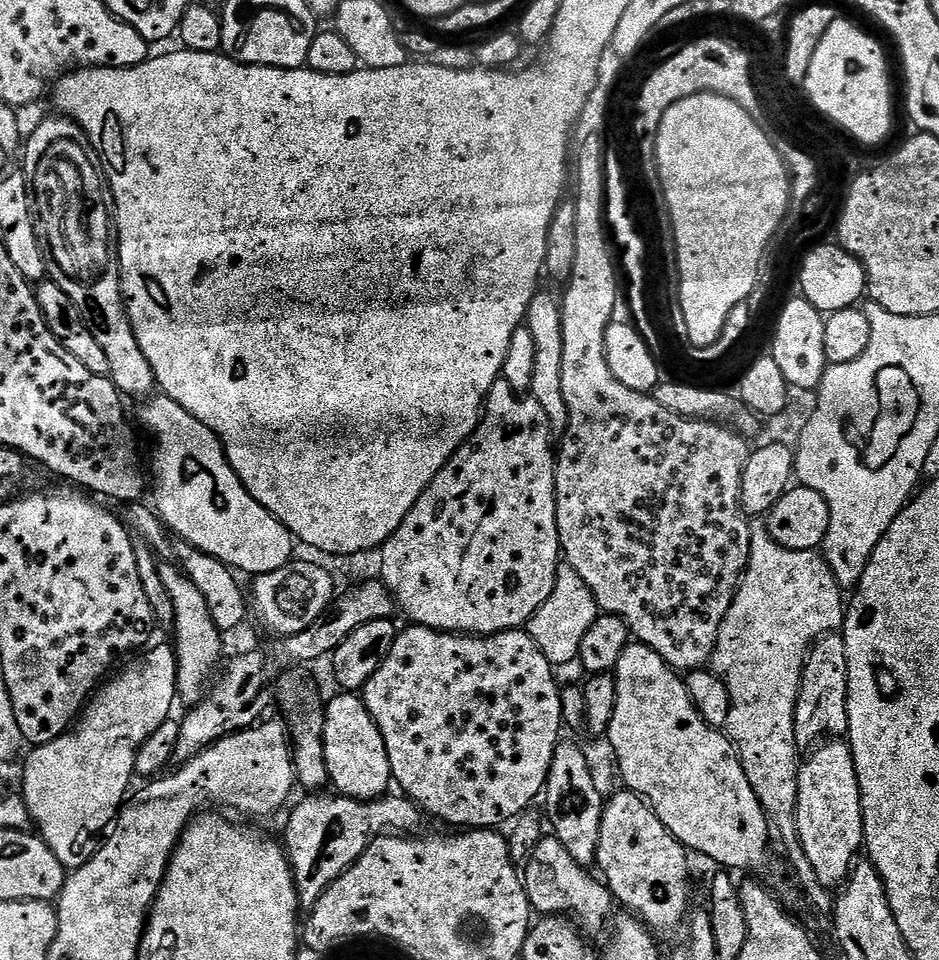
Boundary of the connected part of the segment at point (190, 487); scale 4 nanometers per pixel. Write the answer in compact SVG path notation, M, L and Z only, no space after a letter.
M156 394L147 401L140 416L156 435L156 504L155 511L165 525L185 544L202 550L228 565L237 573L249 572L255 578L286 566L293 559L292 532L266 506L262 506L246 490L238 474L230 466L220 440L194 414L182 410L169 396Z

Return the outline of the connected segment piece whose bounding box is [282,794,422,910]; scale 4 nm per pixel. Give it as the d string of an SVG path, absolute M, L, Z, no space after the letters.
M308 794L304 801L288 816L288 829L282 835L284 850L288 854L288 862L292 865L292 873L296 879L296 889L300 895L300 907L311 910L322 898L322 894L336 881L347 868L352 868L364 851L379 836L385 834L412 834L420 824L421 809L417 808L403 794L385 795L379 800L351 800L349 796L331 794Z

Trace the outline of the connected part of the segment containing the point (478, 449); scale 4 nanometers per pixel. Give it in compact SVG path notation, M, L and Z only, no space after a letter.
M502 378L490 390L484 410L472 437L458 449L446 462L446 466L436 475L434 482L426 486L422 498L406 514L402 526L394 530L392 537L379 549L379 579L392 591L392 595L401 613L409 616L413 625L421 628L433 628L439 632L455 632L465 636L493 636L499 632L514 632L523 629L532 615L544 605L546 598L554 594L556 575L562 563L558 526L556 525L556 457L554 437L546 410L538 406L531 394L521 394L509 386Z

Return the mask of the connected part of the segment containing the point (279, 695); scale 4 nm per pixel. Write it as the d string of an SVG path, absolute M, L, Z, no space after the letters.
M288 670L281 675L276 682L274 689L274 700L284 713L282 719L287 727L289 737L292 742L292 758L296 761L296 783L304 790L324 790L329 787L328 771L326 770L326 754L324 753L324 709L325 701L320 701L320 692L312 685L312 680L308 676L303 676L303 671Z

